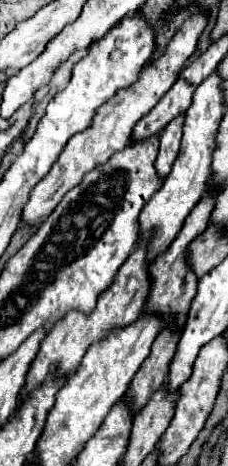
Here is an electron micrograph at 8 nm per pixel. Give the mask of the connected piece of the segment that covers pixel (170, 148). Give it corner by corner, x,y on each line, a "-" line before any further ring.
183,116
171,120
167,128
159,134
159,154
155,160
155,170
161,180
167,178
171,172
171,166
179,154
179,142
181,142
181,126
183,126

